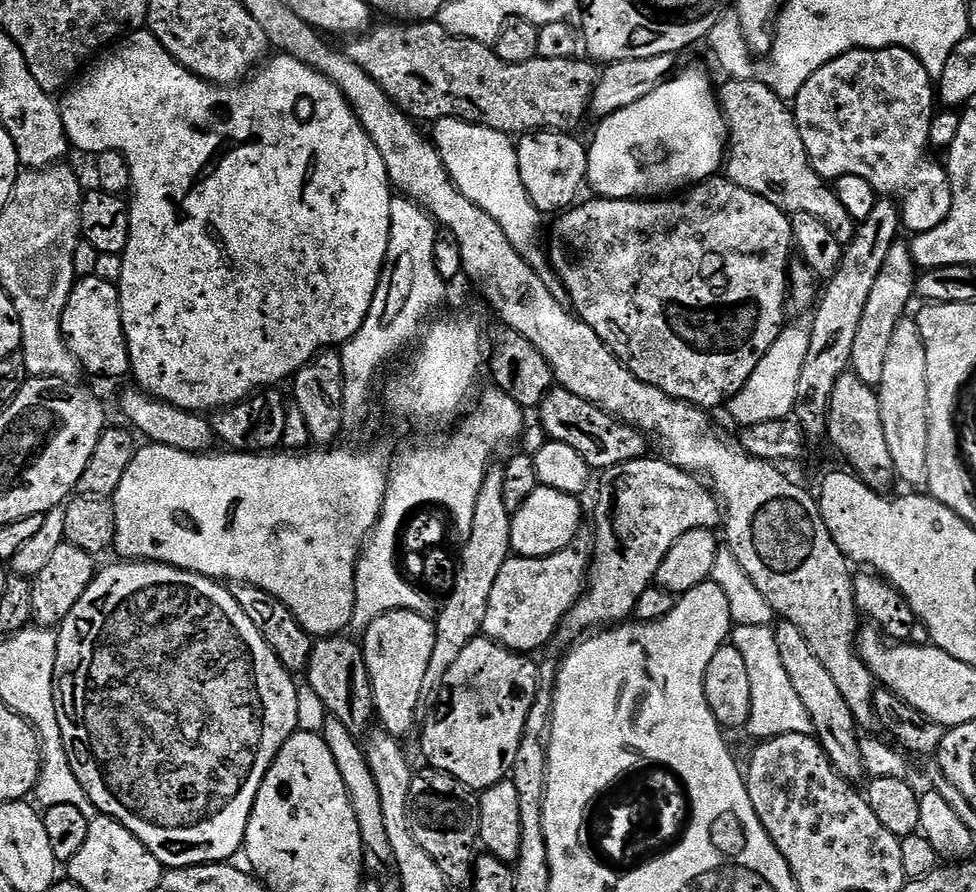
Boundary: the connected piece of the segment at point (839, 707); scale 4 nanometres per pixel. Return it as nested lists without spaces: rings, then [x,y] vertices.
[[[780,620],[774,631],[778,654],[782,654],[782,666],[786,666],[786,674],[790,674],[790,686],[794,686],[794,691],[797,692],[798,698],[802,698],[802,704],[811,716],[813,733],[817,740],[844,780],[853,784],[858,784],[861,779],[862,782],[866,773],[858,725],[846,700],[842,698],[842,693],[838,691],[834,678],[826,671],[826,666],[822,666],[822,658],[818,658],[814,646],[806,642],[806,634],[802,634],[798,626],[794,626],[788,620]]]

